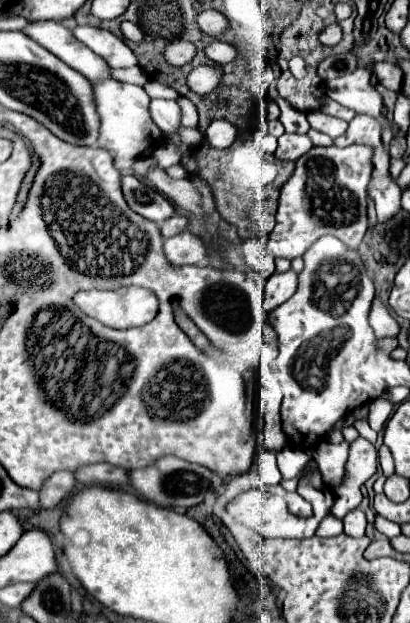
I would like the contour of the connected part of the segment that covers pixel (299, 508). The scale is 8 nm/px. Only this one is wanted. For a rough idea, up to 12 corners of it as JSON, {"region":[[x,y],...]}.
{"region":[[279,485],[269,491],[281,493],[287,509],[297,517],[311,515],[311,505],[297,493],[283,491]]}

